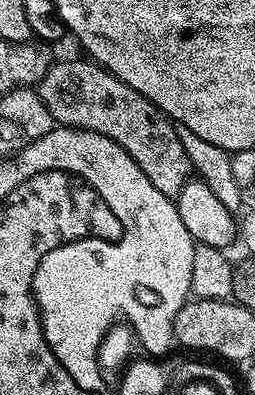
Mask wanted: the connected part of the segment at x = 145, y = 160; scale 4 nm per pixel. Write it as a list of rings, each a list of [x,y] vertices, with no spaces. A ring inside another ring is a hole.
[[[91,60],[83,61],[53,61],[44,79],[38,83],[40,99],[50,108],[53,123],[70,126],[73,130],[98,132],[114,140],[136,161],[138,168],[146,172],[146,180],[150,180],[162,196],[176,199],[194,171],[172,119],[146,100],[146,96],[134,92],[130,84],[122,84],[122,80]]]

